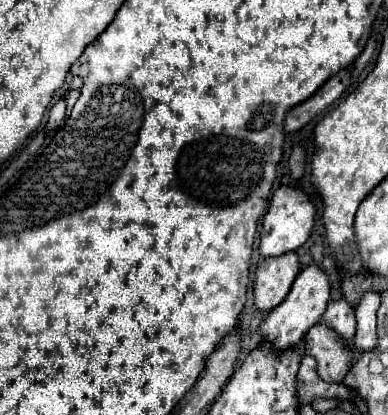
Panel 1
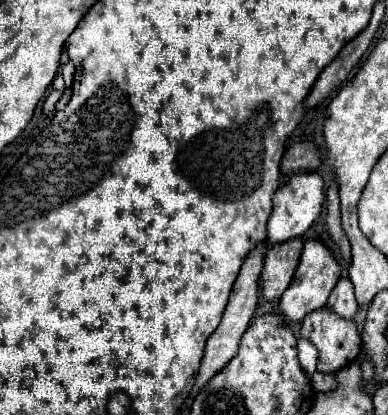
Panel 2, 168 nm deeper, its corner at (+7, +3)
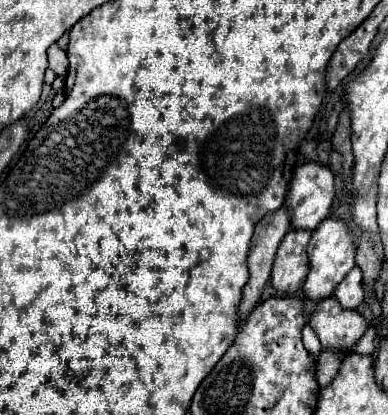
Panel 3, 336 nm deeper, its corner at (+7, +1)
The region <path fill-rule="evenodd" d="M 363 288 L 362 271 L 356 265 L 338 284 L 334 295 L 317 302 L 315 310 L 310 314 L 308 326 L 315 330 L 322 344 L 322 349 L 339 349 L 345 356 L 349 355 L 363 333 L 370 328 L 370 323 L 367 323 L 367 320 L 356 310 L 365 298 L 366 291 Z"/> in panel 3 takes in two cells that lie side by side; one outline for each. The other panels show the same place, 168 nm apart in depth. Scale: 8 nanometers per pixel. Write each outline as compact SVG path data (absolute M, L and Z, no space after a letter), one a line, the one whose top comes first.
M356 265L338 284L334 296L339 300L341 306L349 310L355 310L363 303L363 298L365 298L366 291L363 288L362 271Z
M336 296L318 301L308 320L322 349L339 349L344 355L352 353L353 346L370 328L370 323L357 312L341 306Z

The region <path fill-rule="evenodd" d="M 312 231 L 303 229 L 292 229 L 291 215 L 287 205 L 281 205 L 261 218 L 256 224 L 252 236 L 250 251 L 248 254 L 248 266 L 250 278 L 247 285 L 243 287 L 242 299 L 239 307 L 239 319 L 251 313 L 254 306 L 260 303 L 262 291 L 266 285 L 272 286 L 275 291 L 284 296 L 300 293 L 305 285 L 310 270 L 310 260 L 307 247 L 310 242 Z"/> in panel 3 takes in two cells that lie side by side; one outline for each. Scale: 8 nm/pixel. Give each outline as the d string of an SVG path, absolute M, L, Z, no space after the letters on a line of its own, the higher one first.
M285 204L281 205L280 209L275 209L265 214L260 222L256 224L248 254L250 278L249 281L247 281L247 285L243 287L242 299L239 307L239 319L241 322L251 313L254 306L260 303L259 300L262 296L262 291L270 281L270 275L279 244L281 244L284 236L286 236L287 232L290 232L291 229L291 215L288 206Z
M291 229L284 236L273 263L269 285L284 296L300 293L310 270L307 247L312 231Z

